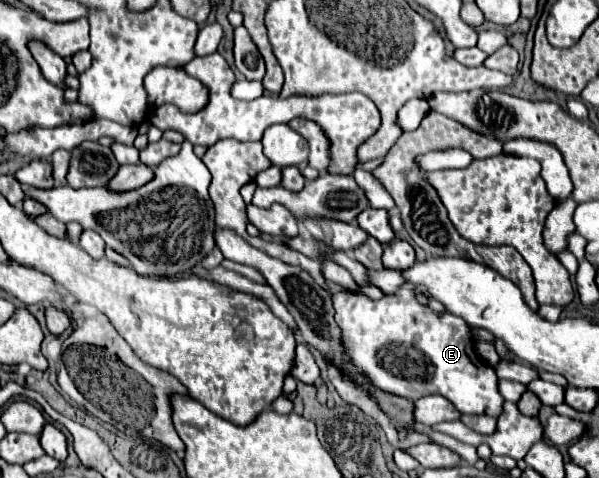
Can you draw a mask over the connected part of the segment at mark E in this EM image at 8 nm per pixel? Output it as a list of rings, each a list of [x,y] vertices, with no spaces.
[[[405,284],[401,292],[383,296],[381,300],[341,290],[333,294],[333,308],[347,358],[379,390],[409,400],[439,394],[451,400],[463,414],[487,414],[495,418],[501,414],[505,400],[499,394],[497,374],[475,356],[469,326],[459,316],[435,314],[421,308],[413,300],[413,284]]]

